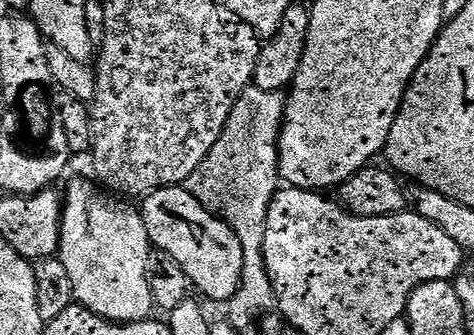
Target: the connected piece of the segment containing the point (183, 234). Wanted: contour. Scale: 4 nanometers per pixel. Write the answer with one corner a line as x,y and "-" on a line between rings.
185,187
158,188
141,201
142,221
157,251
172,254
191,285
210,300
229,302
241,285
244,250
229,223
207,210

